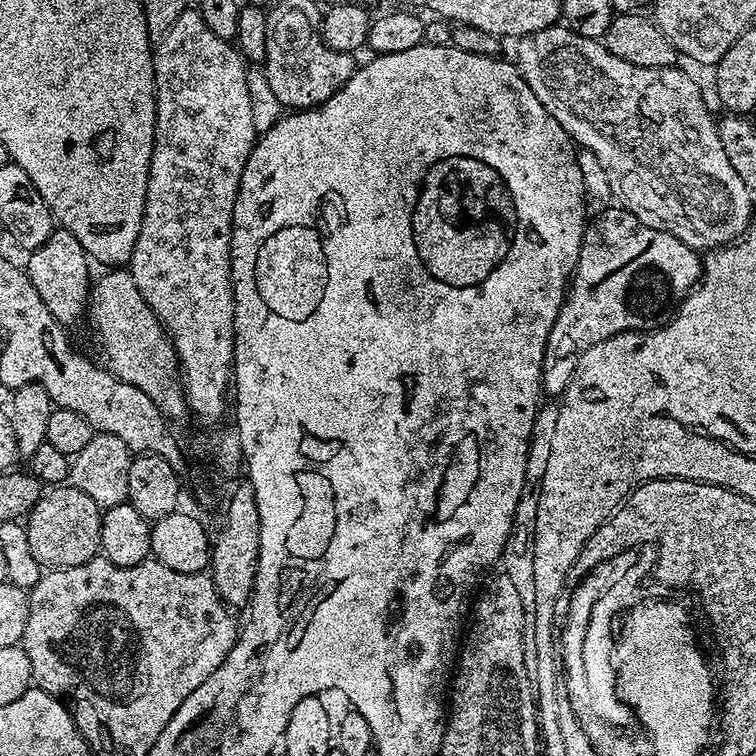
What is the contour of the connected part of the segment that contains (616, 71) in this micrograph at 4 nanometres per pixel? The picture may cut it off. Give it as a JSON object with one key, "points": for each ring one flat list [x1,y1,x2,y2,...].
{"points":[[553,26,541,32,532,32,528,36,519,37,517,44,520,45,516,48,514,63,519,68,522,78,528,83,530,90,534,90,538,102,542,102,542,106,546,106,546,110,550,110,550,114,558,118,562,130,566,130,566,134,571,136,580,148,595,154,598,163,606,169,606,178,610,178,612,194,618,201,619,207,634,214,634,218,638,218,646,226,674,234,674,238,686,242,686,246,697,250,722,248,726,244,739,241,740,237,747,233,748,224,754,219,754,212,752,212,754,194,746,186,746,182,738,178,734,166,730,166,730,158,726,158,726,150,722,146,717,117,715,115,712,117,712,112,708,109,699,86,680,69,680,66,671,68,630,66,630,62,622,62,622,58,614,58,614,54,610,54,610,50,601,41,582,38,563,26]]}

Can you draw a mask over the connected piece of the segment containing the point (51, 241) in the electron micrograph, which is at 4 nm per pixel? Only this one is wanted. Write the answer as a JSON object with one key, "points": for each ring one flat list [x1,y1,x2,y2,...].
{"points":[[57,227,32,252,27,253,26,271,30,282,34,282,34,290,38,290,38,298,46,302,46,310,54,314,59,324,71,326,75,320,85,319,90,308,90,280,88,284,88,264,90,257,82,250,82,242,74,238,66,229]]}

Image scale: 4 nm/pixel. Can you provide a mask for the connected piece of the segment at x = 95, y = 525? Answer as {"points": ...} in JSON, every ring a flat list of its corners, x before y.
{"points":[[52,486,41,495,26,517,26,538,30,538,30,554,41,569,69,568,90,562,100,552,102,509,82,490,71,486]]}

